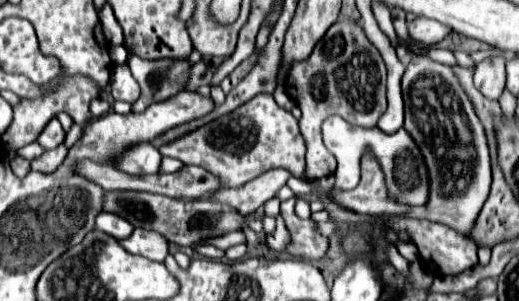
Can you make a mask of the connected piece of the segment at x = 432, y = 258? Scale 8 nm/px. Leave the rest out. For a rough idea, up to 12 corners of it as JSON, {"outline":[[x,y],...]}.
{"outline":[[393,217],[409,231],[423,265],[459,275],[477,265],[477,245],[455,229]]}

